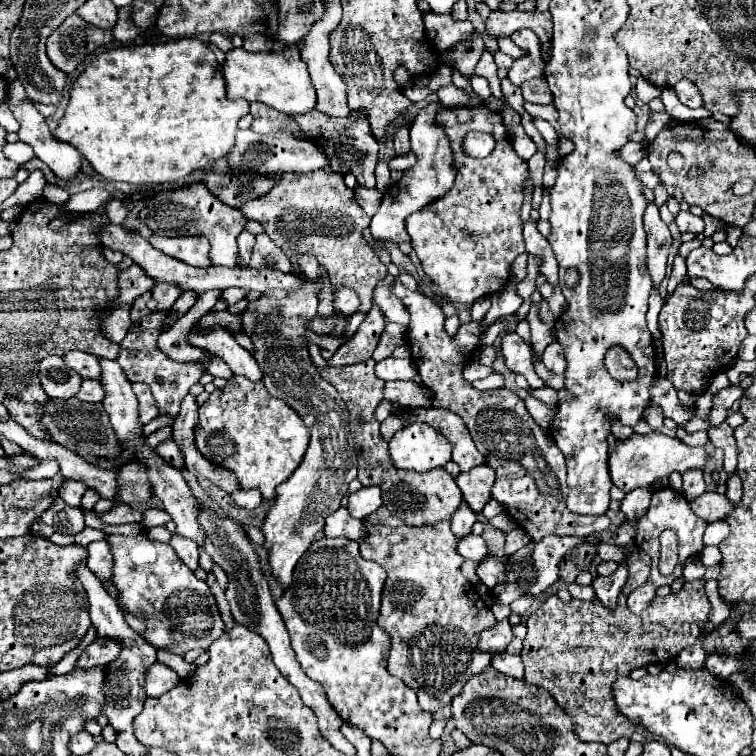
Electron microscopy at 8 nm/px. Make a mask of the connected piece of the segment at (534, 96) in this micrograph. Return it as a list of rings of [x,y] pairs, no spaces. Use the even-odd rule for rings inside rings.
[[[535,77],[535,79],[529,79],[529,81],[521,83],[521,91],[523,91],[523,99],[525,101],[541,103],[541,105],[553,103],[551,89],[547,87],[547,81],[543,77]]]

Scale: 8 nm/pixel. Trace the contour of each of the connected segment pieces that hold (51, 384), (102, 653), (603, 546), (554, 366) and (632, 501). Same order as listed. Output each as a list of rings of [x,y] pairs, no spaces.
[[[45,357],[39,363],[39,379],[43,391],[53,399],[71,399],[77,395],[81,385],[81,375],[71,371],[63,357]]]
[[[95,639],[79,657],[77,667],[89,669],[97,665],[107,665],[111,663],[111,659],[115,659],[115,655],[119,655],[119,643],[111,643],[109,639]]]
[[[599,543],[597,547],[597,553],[603,561],[615,561],[615,563],[621,563],[625,559],[625,549],[623,547],[617,547],[617,545],[609,545],[609,543]]]
[[[551,343],[547,345],[543,357],[541,357],[543,365],[553,371],[553,373],[565,373],[565,367],[567,367],[567,359],[563,359],[563,345],[561,343]]]
[[[637,487],[637,489],[633,489],[621,501],[621,511],[625,511],[625,515],[631,521],[639,519],[645,513],[645,509],[649,507],[649,503],[651,503],[651,493],[653,493],[651,487]]]

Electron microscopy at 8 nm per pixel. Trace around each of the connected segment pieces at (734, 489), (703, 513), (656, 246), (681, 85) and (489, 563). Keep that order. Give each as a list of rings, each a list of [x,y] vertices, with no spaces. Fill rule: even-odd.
[[[735,473],[727,481],[727,497],[735,503],[739,503],[739,499],[741,499],[741,479]]]
[[[707,491],[691,501],[691,509],[707,523],[715,523],[725,521],[727,515],[731,515],[731,511],[735,509],[735,503],[731,503],[725,495],[717,491]]]
[[[653,203],[647,205],[643,221],[645,221],[645,233],[647,233],[647,269],[649,269],[653,287],[659,289],[663,277],[666,276],[671,233],[669,233],[669,227],[661,221],[659,209]]]
[[[683,79],[683,81],[679,81],[673,89],[675,89],[675,93],[677,93],[677,97],[679,97],[679,101],[681,101],[683,105],[687,105],[687,107],[691,107],[691,109],[703,107],[703,99],[701,99],[699,89],[695,87],[695,83]]]
[[[489,553],[487,559],[479,561],[475,573],[477,573],[477,577],[479,577],[479,581],[483,585],[487,585],[489,589],[493,589],[497,583],[505,581],[505,563],[499,557],[495,557],[495,555]]]

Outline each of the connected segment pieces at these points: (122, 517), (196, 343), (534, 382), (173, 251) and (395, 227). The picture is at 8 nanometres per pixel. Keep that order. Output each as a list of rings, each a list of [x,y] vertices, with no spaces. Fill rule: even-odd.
[[[115,503],[109,511],[101,513],[101,521],[105,525],[121,525],[121,523],[139,523],[141,511],[135,511],[133,507],[123,507],[123,503]]]
[[[213,327],[209,333],[201,335],[197,329],[193,329],[189,333],[189,343],[193,347],[205,349],[215,353],[217,357],[221,357],[235,375],[243,375],[251,381],[263,381],[263,373],[259,371],[259,365],[255,363],[255,357],[243,349],[233,335],[229,335],[227,329],[223,327]]]
[[[507,333],[503,337],[503,357],[505,357],[505,365],[515,371],[515,373],[521,373],[529,385],[533,389],[537,387],[545,387],[543,379],[537,377],[535,369],[533,369],[533,363],[531,363],[531,343],[521,339],[517,333]]]
[[[151,235],[149,241],[153,243],[155,249],[177,257],[179,261],[185,261],[195,267],[209,267],[209,243],[201,235],[191,235],[191,237],[161,237],[161,235]]]
[[[433,101],[427,107],[423,107],[413,125],[411,125],[411,151],[417,155],[417,163],[407,169],[401,177],[401,181],[397,185],[391,185],[387,189],[387,193],[383,195],[381,207],[379,211],[371,217],[371,233],[373,237],[381,237],[381,239],[391,239],[395,243],[403,243],[409,241],[407,229],[405,229],[405,221],[411,213],[427,207],[433,199],[441,199],[443,195],[447,195],[447,191],[451,189],[451,183],[455,183],[455,163],[453,163],[453,151],[449,145],[449,139],[443,131],[443,127],[439,127],[439,123],[435,123],[435,111],[439,111],[439,107],[447,107],[441,101]]]

